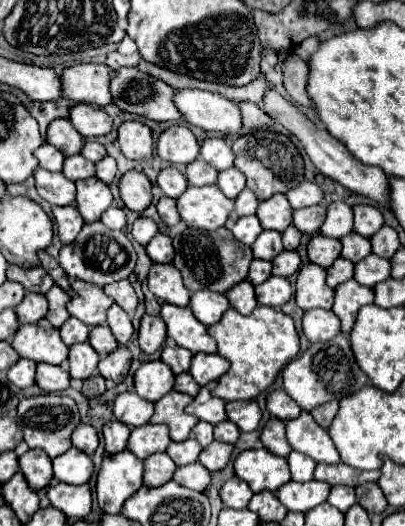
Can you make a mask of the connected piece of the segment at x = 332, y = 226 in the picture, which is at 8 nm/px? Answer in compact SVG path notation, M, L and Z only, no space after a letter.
M342 201L332 203L328 207L328 215L326 215L326 221L320 231L322 231L322 235L334 237L334 239L348 235L352 231L352 207Z

